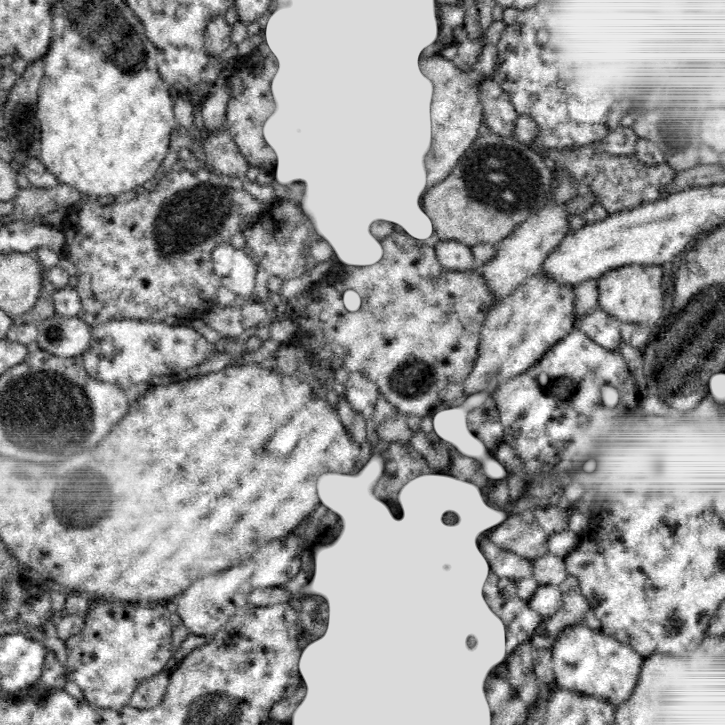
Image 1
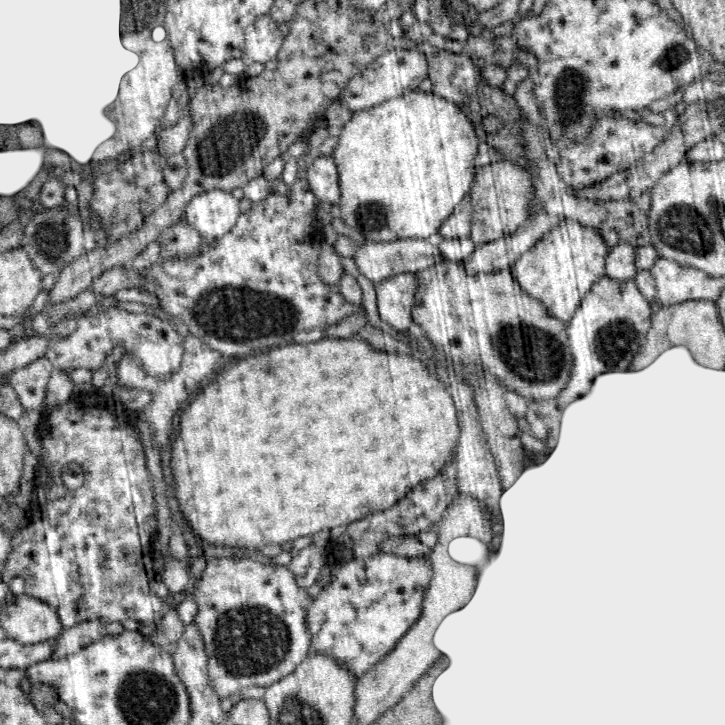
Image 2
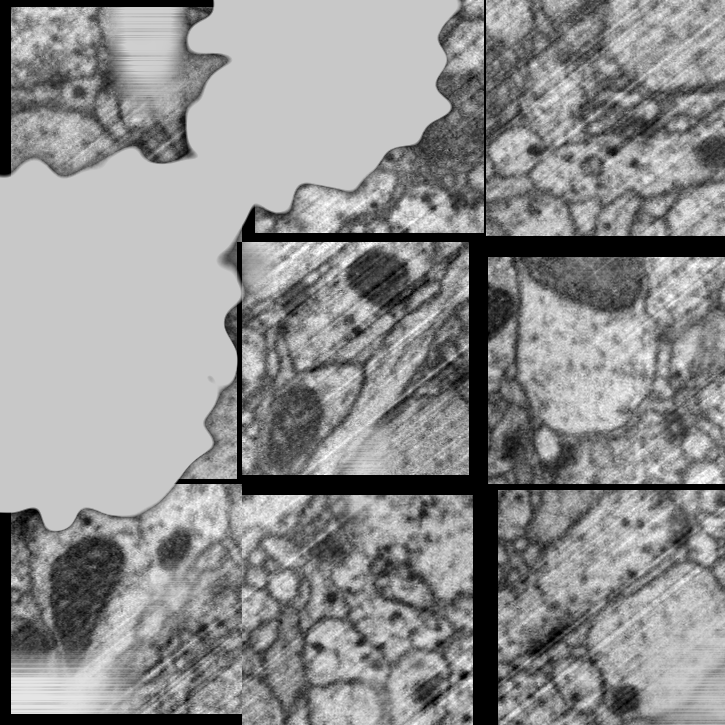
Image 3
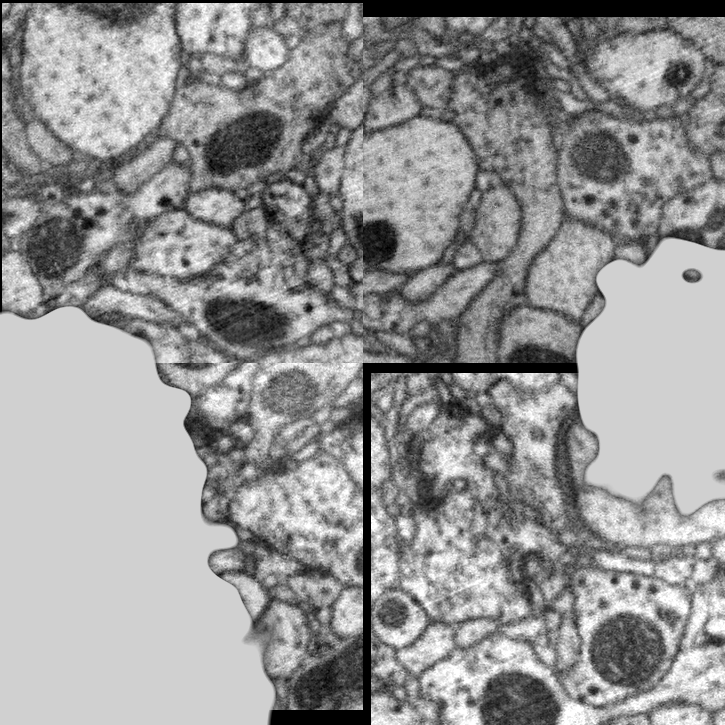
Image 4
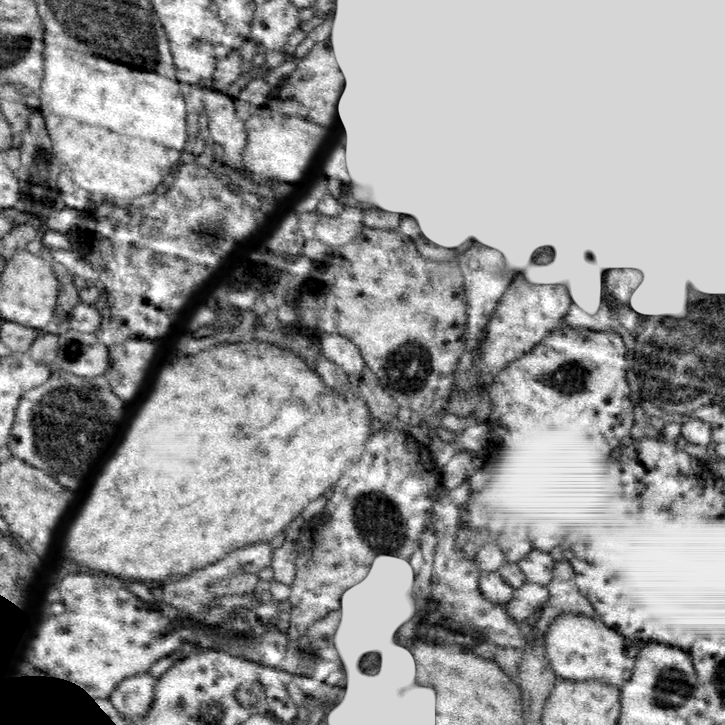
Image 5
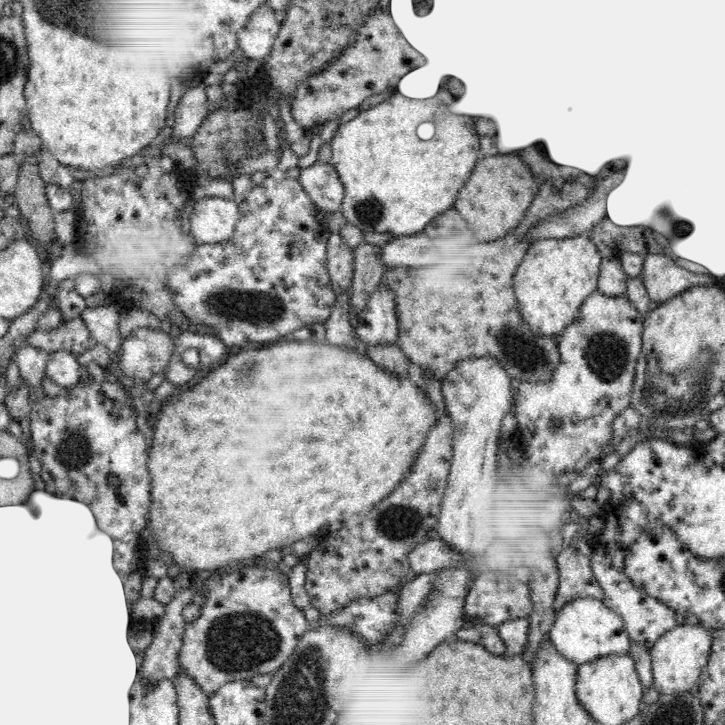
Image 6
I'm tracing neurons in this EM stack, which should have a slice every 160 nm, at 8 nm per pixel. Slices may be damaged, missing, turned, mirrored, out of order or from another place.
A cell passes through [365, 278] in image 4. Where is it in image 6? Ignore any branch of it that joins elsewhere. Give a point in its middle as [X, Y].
[420, 251]

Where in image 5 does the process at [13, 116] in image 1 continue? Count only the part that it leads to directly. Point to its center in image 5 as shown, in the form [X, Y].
[38, 180]

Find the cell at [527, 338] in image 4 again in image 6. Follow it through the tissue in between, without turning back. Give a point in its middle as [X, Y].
[465, 307]

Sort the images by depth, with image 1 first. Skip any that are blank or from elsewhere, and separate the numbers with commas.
1, 5, 3, 6, 2, 4

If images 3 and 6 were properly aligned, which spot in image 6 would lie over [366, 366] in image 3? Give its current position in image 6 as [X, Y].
[381, 617]

